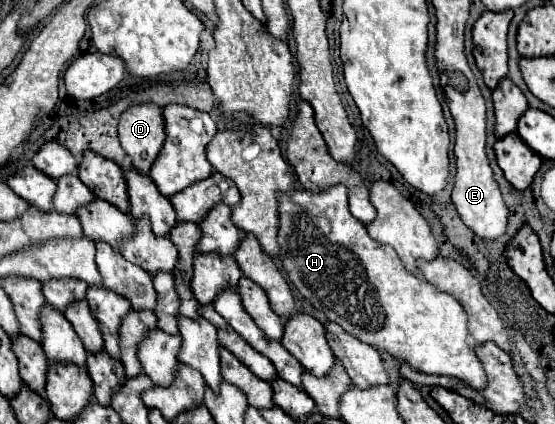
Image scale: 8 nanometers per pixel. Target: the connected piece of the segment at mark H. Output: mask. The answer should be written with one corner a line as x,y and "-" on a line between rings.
332,185
322,191
306,191
292,187
290,191
278,191
278,245
280,261
288,279
308,299
318,311
322,311
330,321
338,323
346,333
358,337
360,341
386,349
394,357
410,363
416,371
432,375
450,375
466,381
474,389
486,385
486,373
468,343
466,313
462,305
448,293
440,291
432,283
412,275
398,261
398,255
390,245
374,241
366,227
354,219
348,211
346,187

